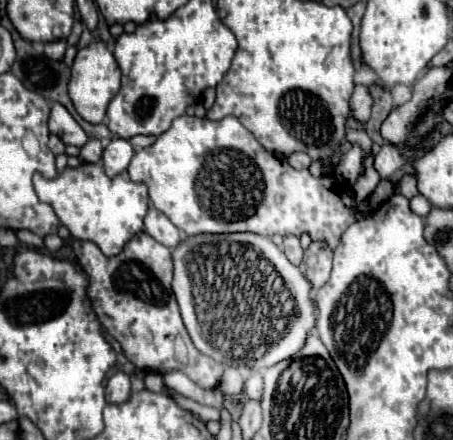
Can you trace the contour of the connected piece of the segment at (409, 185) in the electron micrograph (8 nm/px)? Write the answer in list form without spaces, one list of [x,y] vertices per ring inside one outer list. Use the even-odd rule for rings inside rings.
[[[405,174],[405,176],[401,178],[401,182],[399,182],[399,192],[401,192],[403,196],[407,196],[407,198],[413,198],[413,196],[419,194],[415,174]]]

